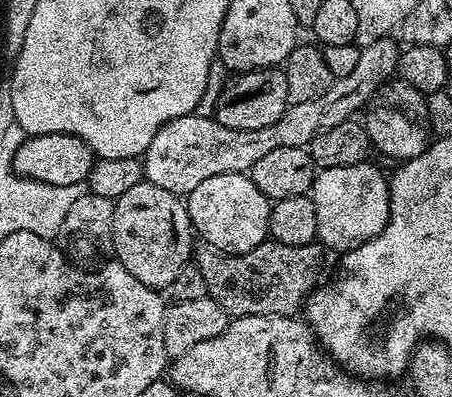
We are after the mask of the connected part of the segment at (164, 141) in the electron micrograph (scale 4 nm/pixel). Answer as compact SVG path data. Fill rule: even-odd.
M384 38L366 45L360 51L357 70L353 70L353 74L338 77L334 81L333 90L313 102L288 106L285 114L281 114L273 126L265 126L261 130L235 130L221 126L212 117L196 114L170 120L164 128L157 130L153 142L149 142L143 152L144 181L183 198L187 193L197 190L201 182L217 178L217 174L250 173L251 167L260 158L265 158L265 154L273 150L281 150L281 146L307 148L319 132L329 130L329 126L341 126L341 122L352 119L356 115L355 111L359 107L362 109L396 75L401 48L393 41Z

